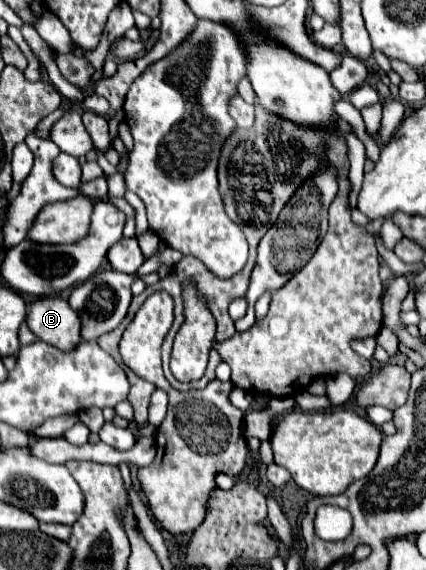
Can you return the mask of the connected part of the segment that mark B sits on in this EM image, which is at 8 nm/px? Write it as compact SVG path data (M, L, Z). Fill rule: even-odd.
M41 297L29 305L29 329L57 349L73 349L81 341L81 325L77 313L61 297Z

